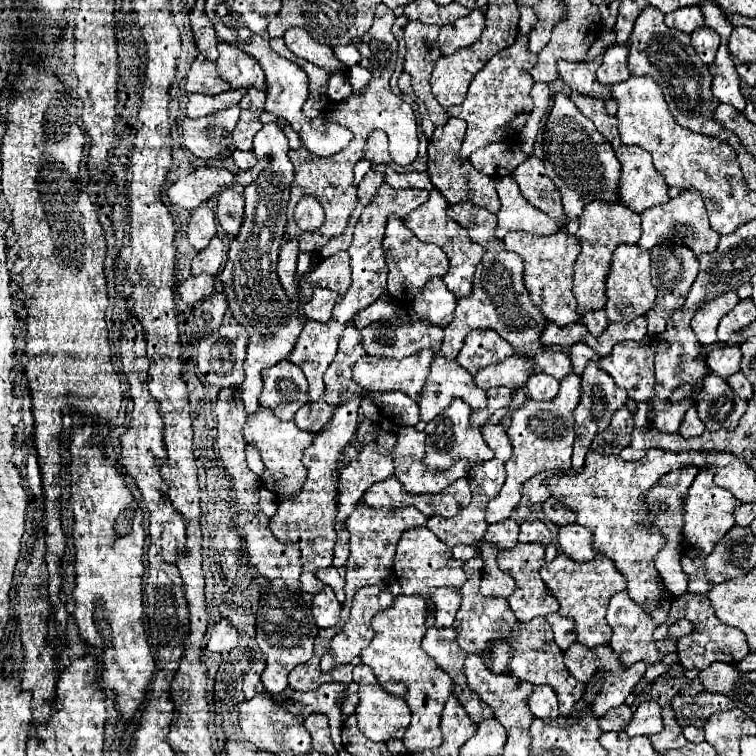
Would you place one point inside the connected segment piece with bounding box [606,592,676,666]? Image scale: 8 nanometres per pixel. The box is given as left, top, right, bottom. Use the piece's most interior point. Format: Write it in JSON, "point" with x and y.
{"point":[632,640]}

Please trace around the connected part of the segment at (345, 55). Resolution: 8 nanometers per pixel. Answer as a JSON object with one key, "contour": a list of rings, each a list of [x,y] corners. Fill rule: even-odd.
{"contour":[[[350,42],[350,44],[344,44],[344,46],[338,46],[334,48],[334,54],[338,56],[338,60],[346,66],[356,66],[360,62],[360,52],[358,52],[358,44],[360,42]]]}

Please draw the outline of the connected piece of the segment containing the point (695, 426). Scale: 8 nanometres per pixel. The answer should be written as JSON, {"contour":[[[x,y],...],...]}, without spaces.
{"contour":[[[692,406],[692,408],[686,412],[686,416],[684,416],[678,432],[680,432],[684,438],[692,438],[692,436],[700,436],[704,430],[706,430],[706,428],[704,428],[702,420],[698,418],[696,406]]]}

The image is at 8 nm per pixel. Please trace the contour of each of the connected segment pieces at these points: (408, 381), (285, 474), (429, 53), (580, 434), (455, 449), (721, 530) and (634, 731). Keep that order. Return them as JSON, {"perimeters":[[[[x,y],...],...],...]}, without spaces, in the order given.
{"perimeters":[[[[422,350],[402,360],[362,356],[354,366],[354,382],[364,390],[402,390],[418,402],[432,358],[434,354],[430,350]]],[[[260,408],[258,412],[250,414],[242,428],[242,434],[244,434],[244,440],[260,452],[260,458],[264,462],[266,470],[262,474],[262,486],[274,492],[278,498],[296,496],[300,492],[300,486],[306,480],[306,466],[302,462],[302,454],[312,444],[316,434],[296,428],[294,420],[290,422],[278,420],[268,408]]],[[[408,22],[404,28],[406,40],[406,62],[404,70],[412,76],[414,94],[426,104],[428,116],[434,126],[444,126],[448,122],[448,112],[434,100],[430,92],[430,74],[434,62],[440,58],[440,50],[436,48],[440,26],[430,26],[422,22]]],[[[594,360],[586,364],[586,370],[582,374],[582,400],[574,410],[574,420],[576,420],[576,442],[574,442],[574,454],[572,454],[572,468],[580,470],[584,466],[584,458],[588,454],[588,448],[594,440],[596,434],[600,434],[604,428],[608,428],[612,414],[626,404],[626,390],[618,388],[606,372],[602,372]]],[[[452,400],[452,404],[438,414],[432,422],[426,424],[426,456],[424,456],[424,464],[436,470],[446,470],[450,468],[454,462],[458,460],[468,460],[470,468],[472,464],[490,460],[494,456],[494,450],[490,450],[490,446],[482,440],[480,430],[470,430],[470,406],[462,400]]],[[[702,468],[700,474],[694,478],[684,504],[682,504],[682,514],[684,514],[684,554],[690,558],[696,556],[706,556],[714,550],[718,540],[736,524],[734,522],[734,510],[742,504],[732,492],[720,488],[714,484],[714,468]]],[[[642,702],[630,724],[626,726],[628,736],[652,736],[662,730],[662,708],[656,702]]]]}

